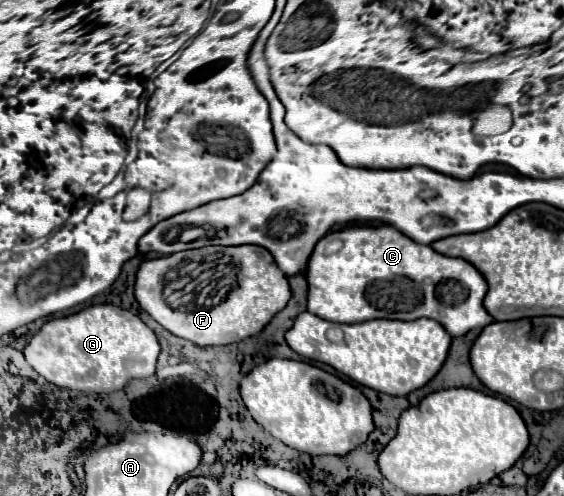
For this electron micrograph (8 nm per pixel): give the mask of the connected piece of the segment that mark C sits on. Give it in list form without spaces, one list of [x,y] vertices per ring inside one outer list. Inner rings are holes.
[[[345,226],[325,234],[317,242],[313,256],[307,262],[307,284],[307,310],[329,322],[355,324],[377,318],[433,318],[441,322],[451,336],[463,336],[471,328],[483,328],[491,324],[491,316],[487,316],[487,310],[483,308],[483,298],[487,292],[485,278],[463,258],[447,258],[437,254],[431,246],[413,242],[393,226]]]

